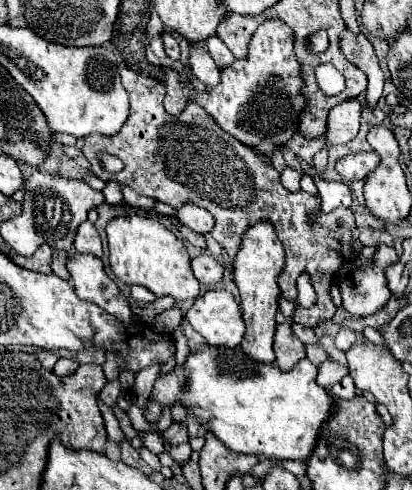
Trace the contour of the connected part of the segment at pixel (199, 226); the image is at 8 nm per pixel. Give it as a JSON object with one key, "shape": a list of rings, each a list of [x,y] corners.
{"shape":[[[155,203],[155,211],[169,215],[169,217],[177,217],[183,225],[187,225],[189,229],[207,235],[213,229],[213,217],[207,213],[207,209],[193,205],[193,203],[185,203],[181,207],[171,207],[165,203]]]}

